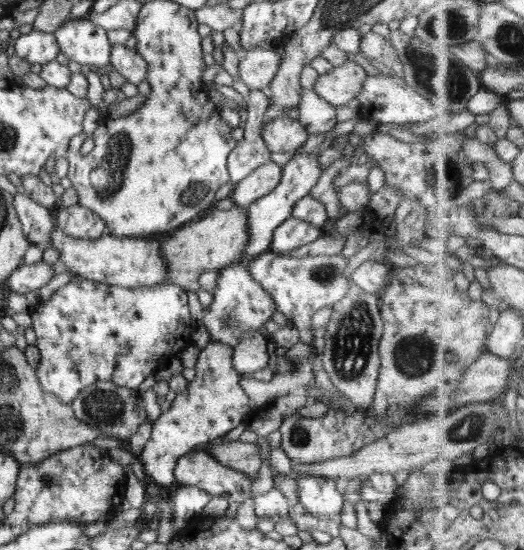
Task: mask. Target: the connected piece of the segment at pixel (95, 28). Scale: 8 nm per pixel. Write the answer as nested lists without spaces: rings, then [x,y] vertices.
[[[85,18],[70,19],[54,32],[54,37],[62,54],[81,66],[102,69],[111,64],[112,44],[102,25]]]

